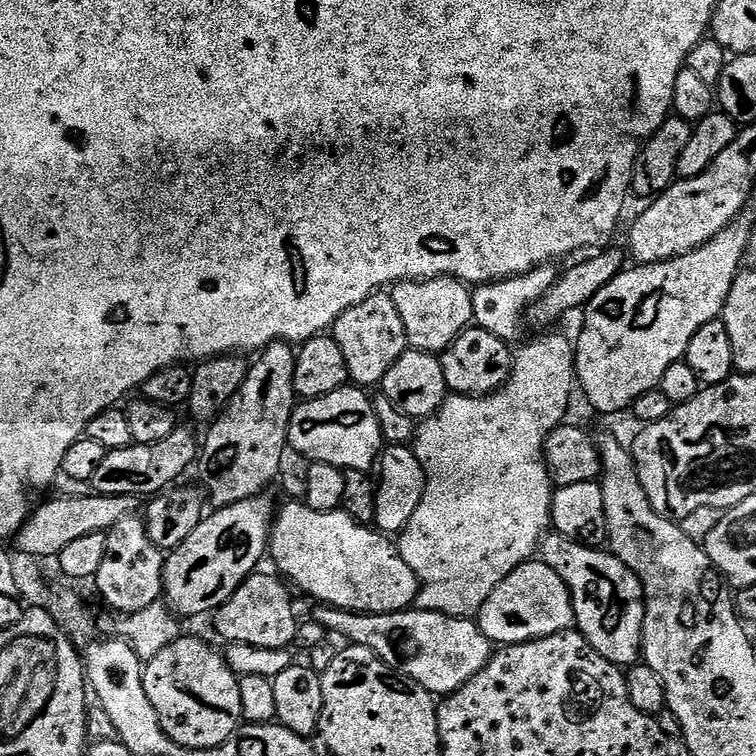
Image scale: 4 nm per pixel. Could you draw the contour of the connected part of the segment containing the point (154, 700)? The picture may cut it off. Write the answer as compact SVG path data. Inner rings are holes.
M187 634L181 635L152 660L147 661L144 669L144 689L146 698L150 698L150 706L158 714L158 722L162 730L178 746L183 748L217 748L225 744L230 737L241 727L244 715L242 714L242 690L235 672L229 666L227 659L212 653L208 644L195 640Z

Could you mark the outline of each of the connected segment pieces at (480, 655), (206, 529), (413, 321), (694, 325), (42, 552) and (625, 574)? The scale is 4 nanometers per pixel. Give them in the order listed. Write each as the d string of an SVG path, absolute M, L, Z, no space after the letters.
M317 603L310 620L321 624L329 633L345 636L348 644L366 646L387 668L412 680L437 698L451 696L470 678L488 665L494 655L494 645L482 634L479 623L472 618L447 616L441 612L405 610L402 612L346 612Z
M252 496L234 506L209 511L190 538L167 553L163 595L177 617L215 613L236 593L241 582L261 567L260 559L265 559L270 548L274 519L274 507L266 497Z
M439 276L433 280L406 280L395 285L390 292L394 306L398 306L398 314L402 314L402 322L408 331L408 343L417 352L439 354L446 351L456 337L473 323L472 292L469 285L455 280L453 276Z
M737 218L730 226L726 226L726 230L722 230L722 234L718 234L708 244L703 244L698 250L694 250L685 256L679 256L673 260L667 260L661 264L641 264L639 266L629 267L627 270L619 272L611 282L606 286L602 286L602 290L598 290L598 294L594 294L594 298L583 309L584 329L580 332L580 337L575 337L574 347L576 349L576 380L578 388L584 391L584 396L597 408L600 412L620 412L631 409L632 404L640 396L646 395L648 392L657 391L662 382L662 374L666 374L666 370L670 370L670 366L681 363L683 361L686 350L690 346L690 338L694 338L694 334L702 326L706 326L706 322L717 319L724 311L724 303L730 294L732 284L736 277L742 271L742 261L745 259L748 251L748 243L754 235L754 228L745 218Z
M87 495L68 496L65 500L45 499L20 527L14 537L14 544L25 552L25 557L56 558L62 550L66 550L66 546L70 546L70 542L75 542L78 538L86 538L88 534L95 532L107 533L116 523L137 511L135 508L138 500L135 496Z
M559 534L545 535L542 563L566 582L572 596L575 627L588 645L617 666L637 663L642 656L644 638L644 587L640 579L611 551L590 548Z

